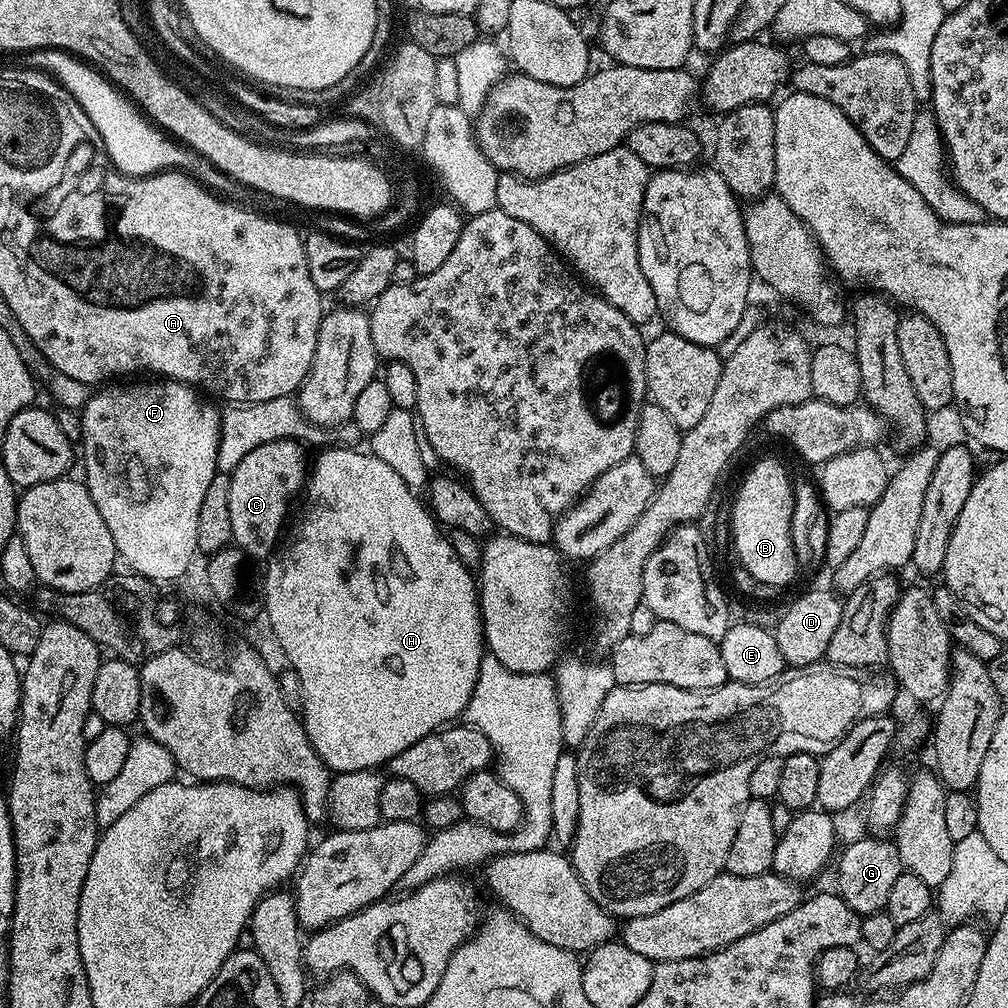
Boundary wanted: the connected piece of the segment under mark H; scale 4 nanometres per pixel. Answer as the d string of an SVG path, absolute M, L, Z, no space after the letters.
M328 448L320 457L313 459L310 464L310 475L306 485L306 491L303 493L304 513L300 516L300 521L296 524L296 529L292 532L292 537L267 561L268 569L264 572L264 608L268 611L268 624L272 627L272 632L276 635L276 640L280 643L280 648L284 651L284 656L288 659L287 667L297 672L298 678L301 679L301 690L303 704L302 723L308 740L312 744L313 750L320 755L321 760L333 773L341 773L348 771L362 771L364 769L379 769L381 766L387 765L390 758L394 758L394 754L402 754L402 750L406 750L406 746L414 746L414 742L418 742L422 738L426 738L431 732L435 732L445 726L451 725L455 716L460 716L468 708L468 703L474 700L477 695L477 684L480 676L480 666L484 662L486 655L486 645L484 643L484 619L480 617L480 593L478 591L478 580L474 575L473 569L464 565L458 554L455 553L451 546L449 537L442 531L441 525L435 516L426 507L425 501L420 500L419 495L415 491L408 488L406 482L402 480L388 466L382 462L381 458L369 454L367 451L355 452L352 448Z

